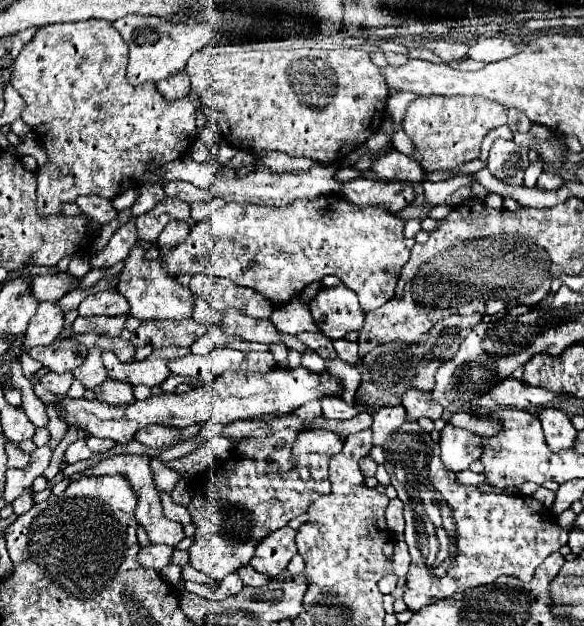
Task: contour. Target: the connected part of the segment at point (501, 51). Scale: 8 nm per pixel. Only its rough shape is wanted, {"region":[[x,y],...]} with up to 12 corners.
{"region":[[503,36],[479,40],[467,56],[481,62],[517,54],[521,46]]}

